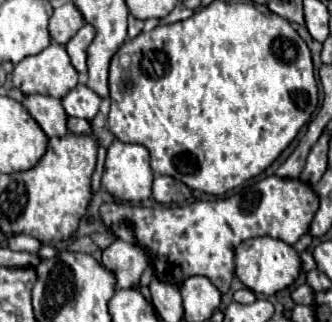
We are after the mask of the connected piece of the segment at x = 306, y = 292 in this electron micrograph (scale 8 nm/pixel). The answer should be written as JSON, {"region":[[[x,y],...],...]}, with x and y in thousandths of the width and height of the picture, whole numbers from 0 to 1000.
{"region":[[[925,882],[895,888],[895,894],[877,907],[877,925],[883,925],[889,944],[925,944],[925,950],[937,950],[937,944],[943,944],[943,901],[937,901]]]}

